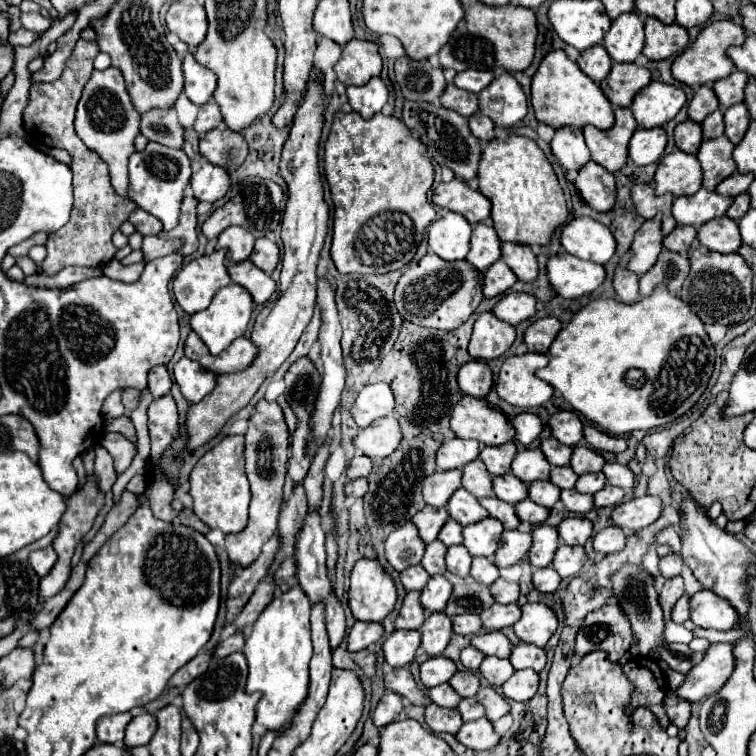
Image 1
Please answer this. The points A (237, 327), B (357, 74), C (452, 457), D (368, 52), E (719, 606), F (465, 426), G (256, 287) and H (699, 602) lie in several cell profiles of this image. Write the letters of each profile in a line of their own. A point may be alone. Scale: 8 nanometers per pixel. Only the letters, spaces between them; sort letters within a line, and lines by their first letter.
A
B D
C
E H
F
G

